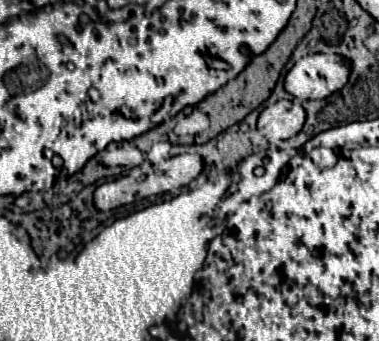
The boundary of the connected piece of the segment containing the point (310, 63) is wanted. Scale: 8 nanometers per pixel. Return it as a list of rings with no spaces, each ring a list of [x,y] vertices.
[[[312,53],[302,57],[286,75],[284,89],[306,101],[324,99],[342,89],[348,81],[348,61],[336,55]]]

